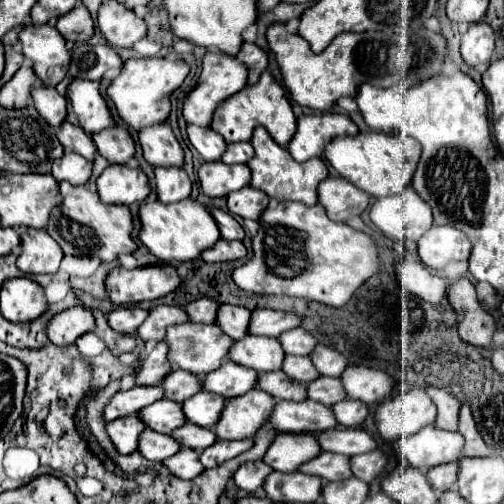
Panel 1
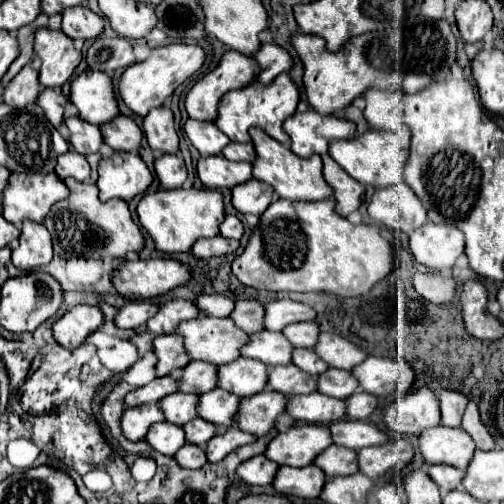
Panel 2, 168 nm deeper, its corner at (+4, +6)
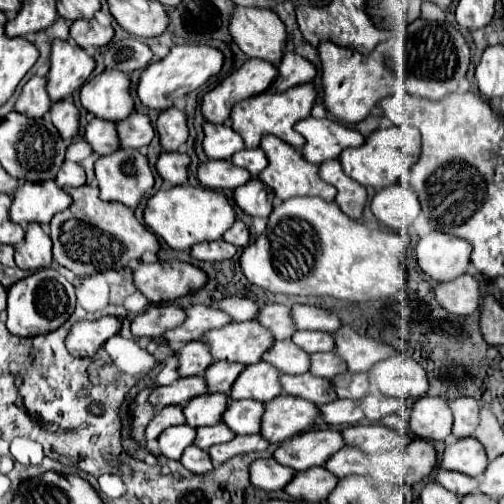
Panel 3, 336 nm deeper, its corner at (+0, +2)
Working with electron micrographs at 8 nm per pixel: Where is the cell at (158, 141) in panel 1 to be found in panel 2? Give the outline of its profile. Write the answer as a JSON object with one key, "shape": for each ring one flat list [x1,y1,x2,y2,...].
{"shape":[[151,109,149,115,143,119,143,133,155,153,165,155,179,151,179,135,175,131,171,109]]}

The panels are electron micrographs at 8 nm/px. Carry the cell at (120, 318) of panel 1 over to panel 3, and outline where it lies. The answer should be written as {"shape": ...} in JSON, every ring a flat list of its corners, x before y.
{"shape":[[165,303,165,305,151,305,145,313,137,315,131,323,131,333,135,337,147,339,161,339,165,331,179,327,185,321,185,309]]}

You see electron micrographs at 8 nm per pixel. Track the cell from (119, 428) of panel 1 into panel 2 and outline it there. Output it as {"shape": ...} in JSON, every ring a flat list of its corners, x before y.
{"shape":[[141,405,125,409,121,415,121,431,129,441,141,441,147,429,157,421,165,421,157,405]]}

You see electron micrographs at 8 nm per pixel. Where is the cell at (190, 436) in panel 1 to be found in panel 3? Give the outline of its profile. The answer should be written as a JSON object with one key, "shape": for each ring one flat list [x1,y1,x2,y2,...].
{"shape":[[223,423,213,425,213,427,199,427,199,429,197,429,195,445,207,451,209,447,219,445,219,443,227,443,227,441,231,441,233,437,235,437,235,433,233,433,227,425,223,425]]}

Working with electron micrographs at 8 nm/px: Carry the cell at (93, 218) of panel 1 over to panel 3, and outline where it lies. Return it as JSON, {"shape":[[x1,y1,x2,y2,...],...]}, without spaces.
{"shape":[[67,187,73,203,65,211,57,213,51,221,53,259,73,271,77,277,89,277,103,271,121,271,131,259,141,259,143,253,157,253,157,237,141,225,133,211,123,203,105,203,99,199,99,187]]}

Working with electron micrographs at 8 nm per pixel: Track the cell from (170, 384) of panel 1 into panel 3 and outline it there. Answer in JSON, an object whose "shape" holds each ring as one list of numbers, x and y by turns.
{"shape":[[217,361,205,371,205,381,209,385,211,393,229,393,239,373,245,369,241,363,231,361]]}

